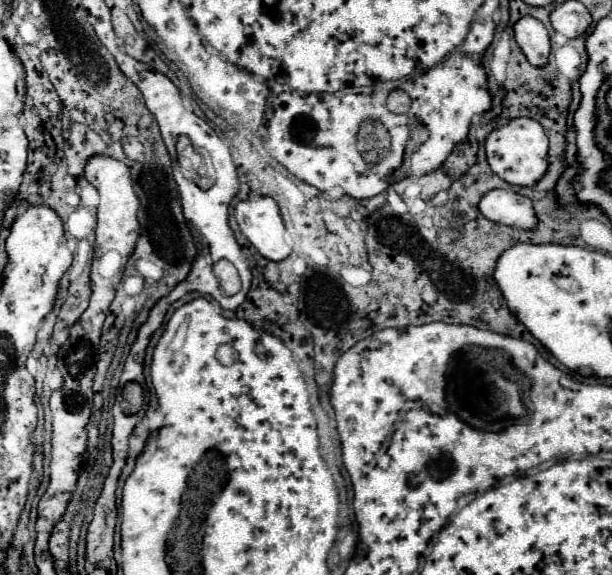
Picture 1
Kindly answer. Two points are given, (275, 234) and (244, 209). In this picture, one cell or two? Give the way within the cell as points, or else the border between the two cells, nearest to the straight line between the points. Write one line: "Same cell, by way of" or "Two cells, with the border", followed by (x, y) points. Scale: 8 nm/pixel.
Same cell, by way of (258, 221)

